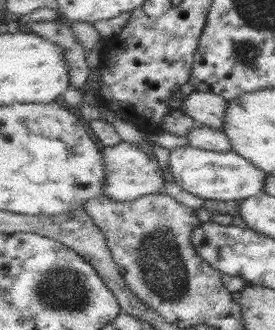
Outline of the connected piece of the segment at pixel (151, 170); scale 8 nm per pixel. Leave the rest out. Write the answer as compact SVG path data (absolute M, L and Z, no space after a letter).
M123 141L117 145L105 147L103 157L108 169L108 186L103 196L107 195L115 201L129 202L148 194L159 193L165 189L165 183L170 180L169 177L164 177L165 172L161 170L159 160L156 157L151 158L135 143Z

